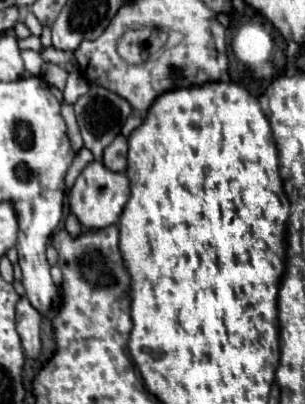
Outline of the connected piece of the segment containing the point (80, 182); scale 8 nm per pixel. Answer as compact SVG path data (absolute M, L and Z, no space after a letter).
M92 162L82 170L74 188L68 192L70 214L74 214L78 218L78 222L88 230L106 228L106 226L118 222L118 218L124 210L124 204L128 202L128 194L130 194L130 188L128 188L128 178L124 172L116 174L116 172L110 172L108 168L104 168L100 162Z

